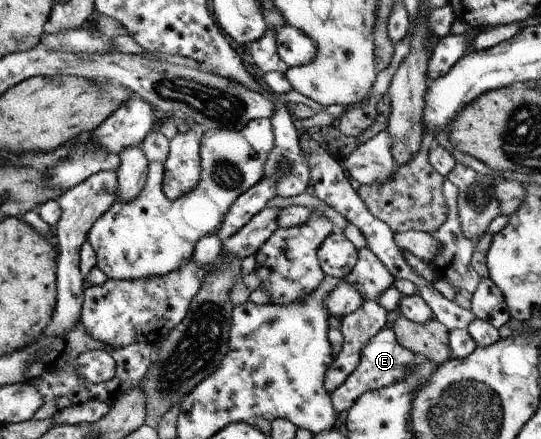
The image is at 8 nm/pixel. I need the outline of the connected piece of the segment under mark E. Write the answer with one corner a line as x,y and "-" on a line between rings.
384,327
376,336
370,339
368,344
364,345
358,368
348,378
345,378
344,382
336,390
329,393
333,407
337,412
346,412
346,410
354,406
354,402
365,392
380,390
380,388
398,382
398,380
404,380
406,374
412,374
412,368
416,364
420,364
420,361
417,354
400,346
392,328

